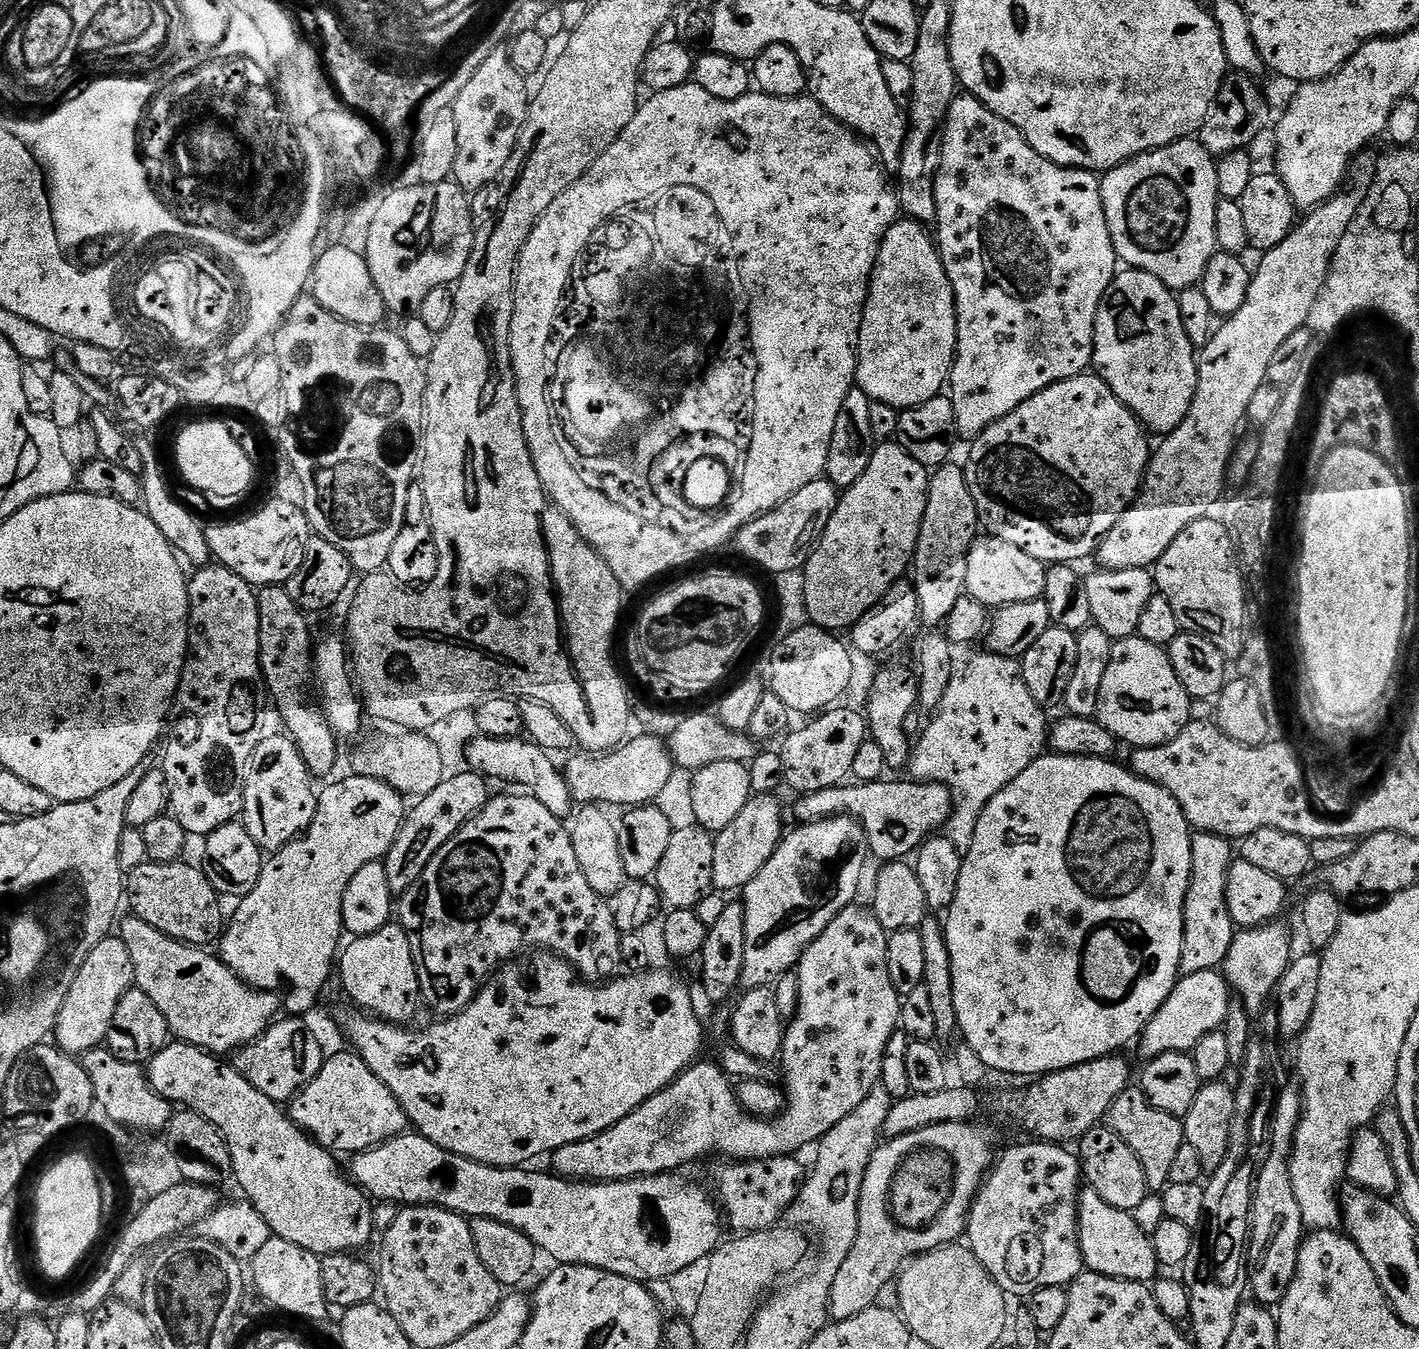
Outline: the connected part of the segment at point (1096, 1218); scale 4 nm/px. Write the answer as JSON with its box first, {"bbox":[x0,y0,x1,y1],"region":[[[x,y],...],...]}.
{"bbox":[1076,1190,1158,1282],"region":[[[1084,1190],[1078,1201],[1076,1221],[1080,1227],[1080,1253],[1084,1255],[1087,1271],[1119,1280],[1152,1282],[1157,1279],[1158,1265],[1151,1235],[1134,1222],[1131,1212],[1118,1210],[1102,1202],[1096,1192]]]}

